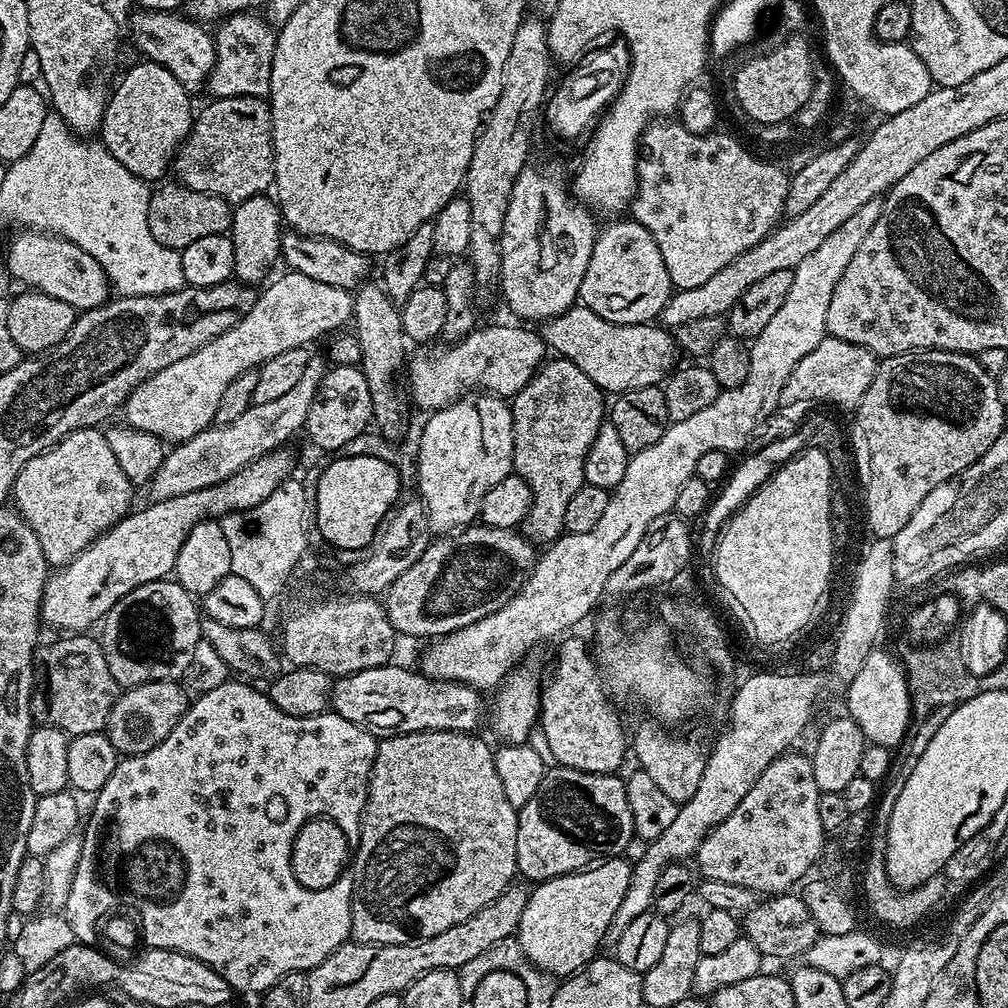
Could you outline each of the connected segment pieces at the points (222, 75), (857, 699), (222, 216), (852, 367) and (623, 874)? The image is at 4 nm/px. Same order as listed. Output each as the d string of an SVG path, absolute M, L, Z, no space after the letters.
M255 11L235 12L215 25L216 61L206 85L207 91L212 91L213 97L268 96L277 29L263 15L256 15L260 14Z
M880 646L873 648L866 662L862 662L862 670L858 670L858 675L846 685L848 692L846 712L858 726L858 730L862 730L867 743L896 750L904 743L908 734L908 726L912 719L912 699L908 696L908 677L904 674L901 661L897 657L895 660L890 653L883 652L882 648Z
M179 182L168 183L153 187L149 198L150 232L162 246L182 249L197 238L206 238L206 234L225 234L231 229L233 205L209 192L190 190Z
M825 335L824 340L818 342L818 346L814 346L814 350L810 350L810 354L806 354L806 358L802 358L802 362L798 362L798 366L794 366L790 378L786 378L786 386L782 386L780 399L785 404L808 402L816 406L818 404L831 406L837 403L839 406L854 407L862 402L862 394L866 394L866 390L870 390L870 382L876 373L877 363L877 357L873 356L870 350L866 350L862 346L854 346L854 342L842 342L838 338Z
M602 860L582 872L541 880L529 891L518 939L530 963L552 977L567 978L596 959L610 922L626 898L626 886L630 886L632 864L626 861Z

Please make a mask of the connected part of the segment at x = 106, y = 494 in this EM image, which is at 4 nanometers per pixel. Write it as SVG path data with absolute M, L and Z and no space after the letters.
M94 427L79 428L53 448L30 458L22 466L10 496L16 499L14 507L21 518L38 534L49 565L63 566L133 511L132 492L134 486L118 466L110 442L99 427Z

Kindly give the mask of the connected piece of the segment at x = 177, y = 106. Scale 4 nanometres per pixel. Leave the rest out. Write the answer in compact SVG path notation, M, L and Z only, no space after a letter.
M147 58L141 59L141 61L141 64L134 65L133 68L130 69L129 72L117 82L116 89L114 87L111 89L108 97L108 104L104 108L104 117L102 118L102 122L100 123L98 129L98 136L103 145L108 148L110 154L112 154L114 158L116 158L118 162L122 164L122 166L126 166L126 168L130 170L132 174L147 182L160 182L167 177L164 176L167 174L167 172L169 175L170 169L173 167L176 158L177 150L180 149L184 139L190 134L190 130L192 129L192 121L194 119L194 107L192 108L192 100L190 97L188 97L191 96L189 89L184 88L182 86L182 82L178 82L178 78L174 78L174 74L170 74L170 70L166 70L161 64L156 64L153 62L153 60Z

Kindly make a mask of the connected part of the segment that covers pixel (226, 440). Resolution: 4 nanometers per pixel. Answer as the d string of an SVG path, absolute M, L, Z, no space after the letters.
M313 355L302 373L301 380L283 398L278 398L275 402L252 403L246 414L238 414L234 422L213 423L206 430L194 434L194 438L177 443L173 447L176 449L173 452L171 449L165 455L162 466L150 482L151 499L169 500L178 498L178 494L190 494L194 490L209 488L230 478L235 472L268 452L285 447L288 441L284 440L290 439L296 431L299 433L303 429L325 371L326 360L324 364L322 357Z

